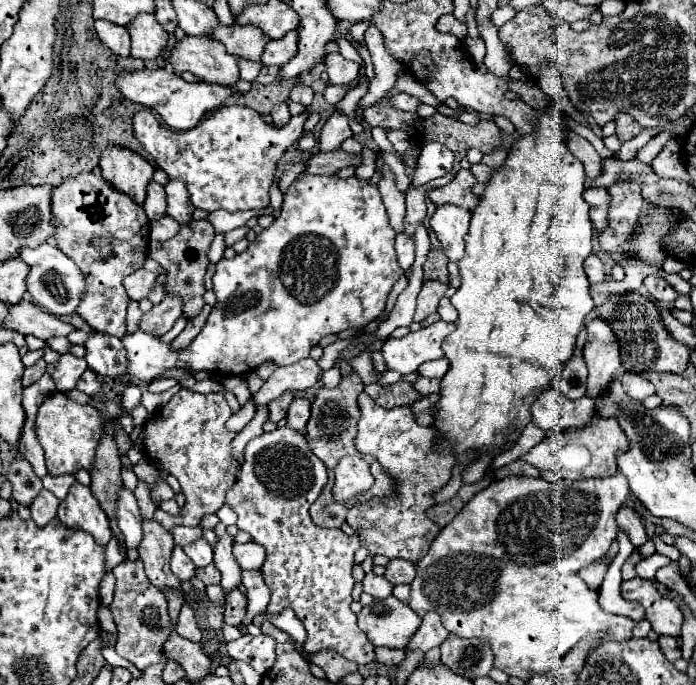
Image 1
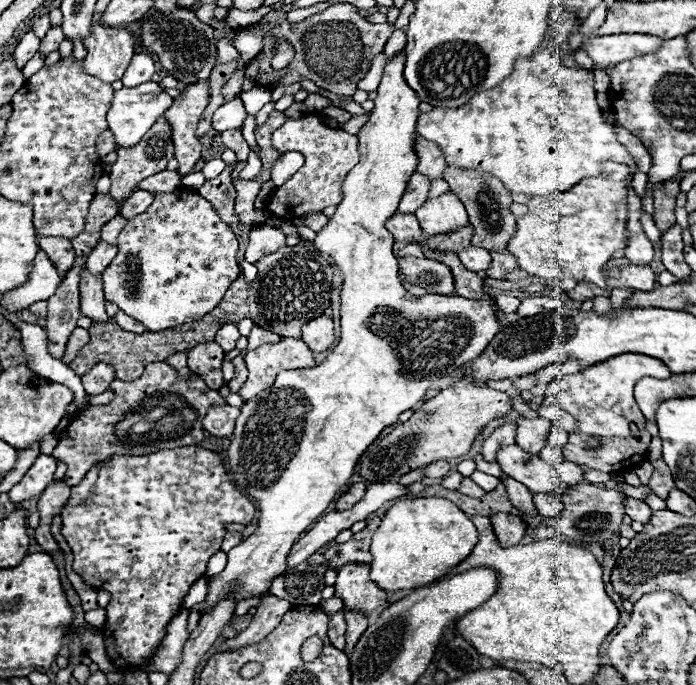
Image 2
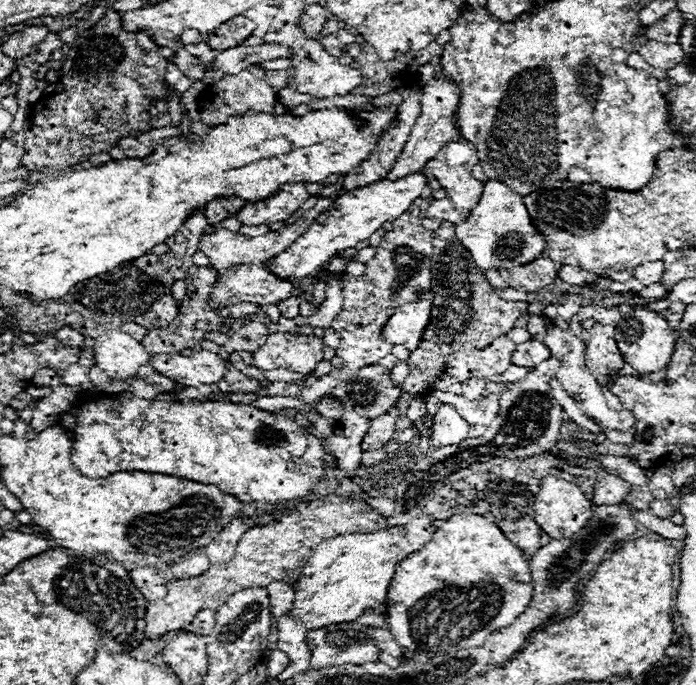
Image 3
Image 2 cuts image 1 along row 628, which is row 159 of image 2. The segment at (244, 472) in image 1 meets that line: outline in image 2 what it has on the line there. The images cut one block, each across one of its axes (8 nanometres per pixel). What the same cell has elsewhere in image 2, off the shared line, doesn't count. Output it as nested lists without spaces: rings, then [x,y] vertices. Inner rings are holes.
[[[306,114],[304,118],[298,118],[298,120],[286,120],[284,126],[280,126],[272,134],[272,144],[280,152],[304,154],[306,164],[286,184],[276,188],[268,204],[270,214],[292,220],[292,218],[302,218],[312,212],[322,212],[326,206],[340,204],[340,200],[344,198],[342,184],[346,180],[346,172],[350,172],[360,162],[356,136],[340,128],[324,126],[318,114]]]

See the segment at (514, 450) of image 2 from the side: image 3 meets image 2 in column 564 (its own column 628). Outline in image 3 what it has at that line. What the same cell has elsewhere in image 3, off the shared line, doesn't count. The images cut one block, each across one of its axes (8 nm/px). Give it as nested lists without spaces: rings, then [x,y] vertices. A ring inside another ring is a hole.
[[[606,474],[594,486],[592,504],[618,504],[630,492],[630,484],[626,484],[616,474]]]

